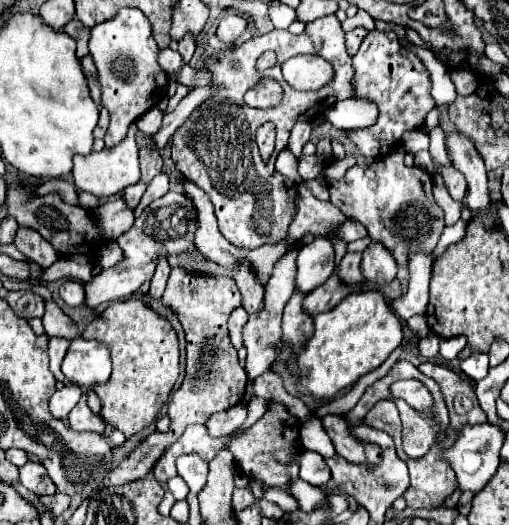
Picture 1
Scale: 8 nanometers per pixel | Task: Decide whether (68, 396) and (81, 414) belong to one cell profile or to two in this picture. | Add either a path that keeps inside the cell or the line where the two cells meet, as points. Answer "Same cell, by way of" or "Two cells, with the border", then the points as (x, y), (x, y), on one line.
Two cells, with the border (67, 422), (68, 414), (73, 410), (73, 407), (77, 405), (79, 399), (81, 398), (80, 386)

